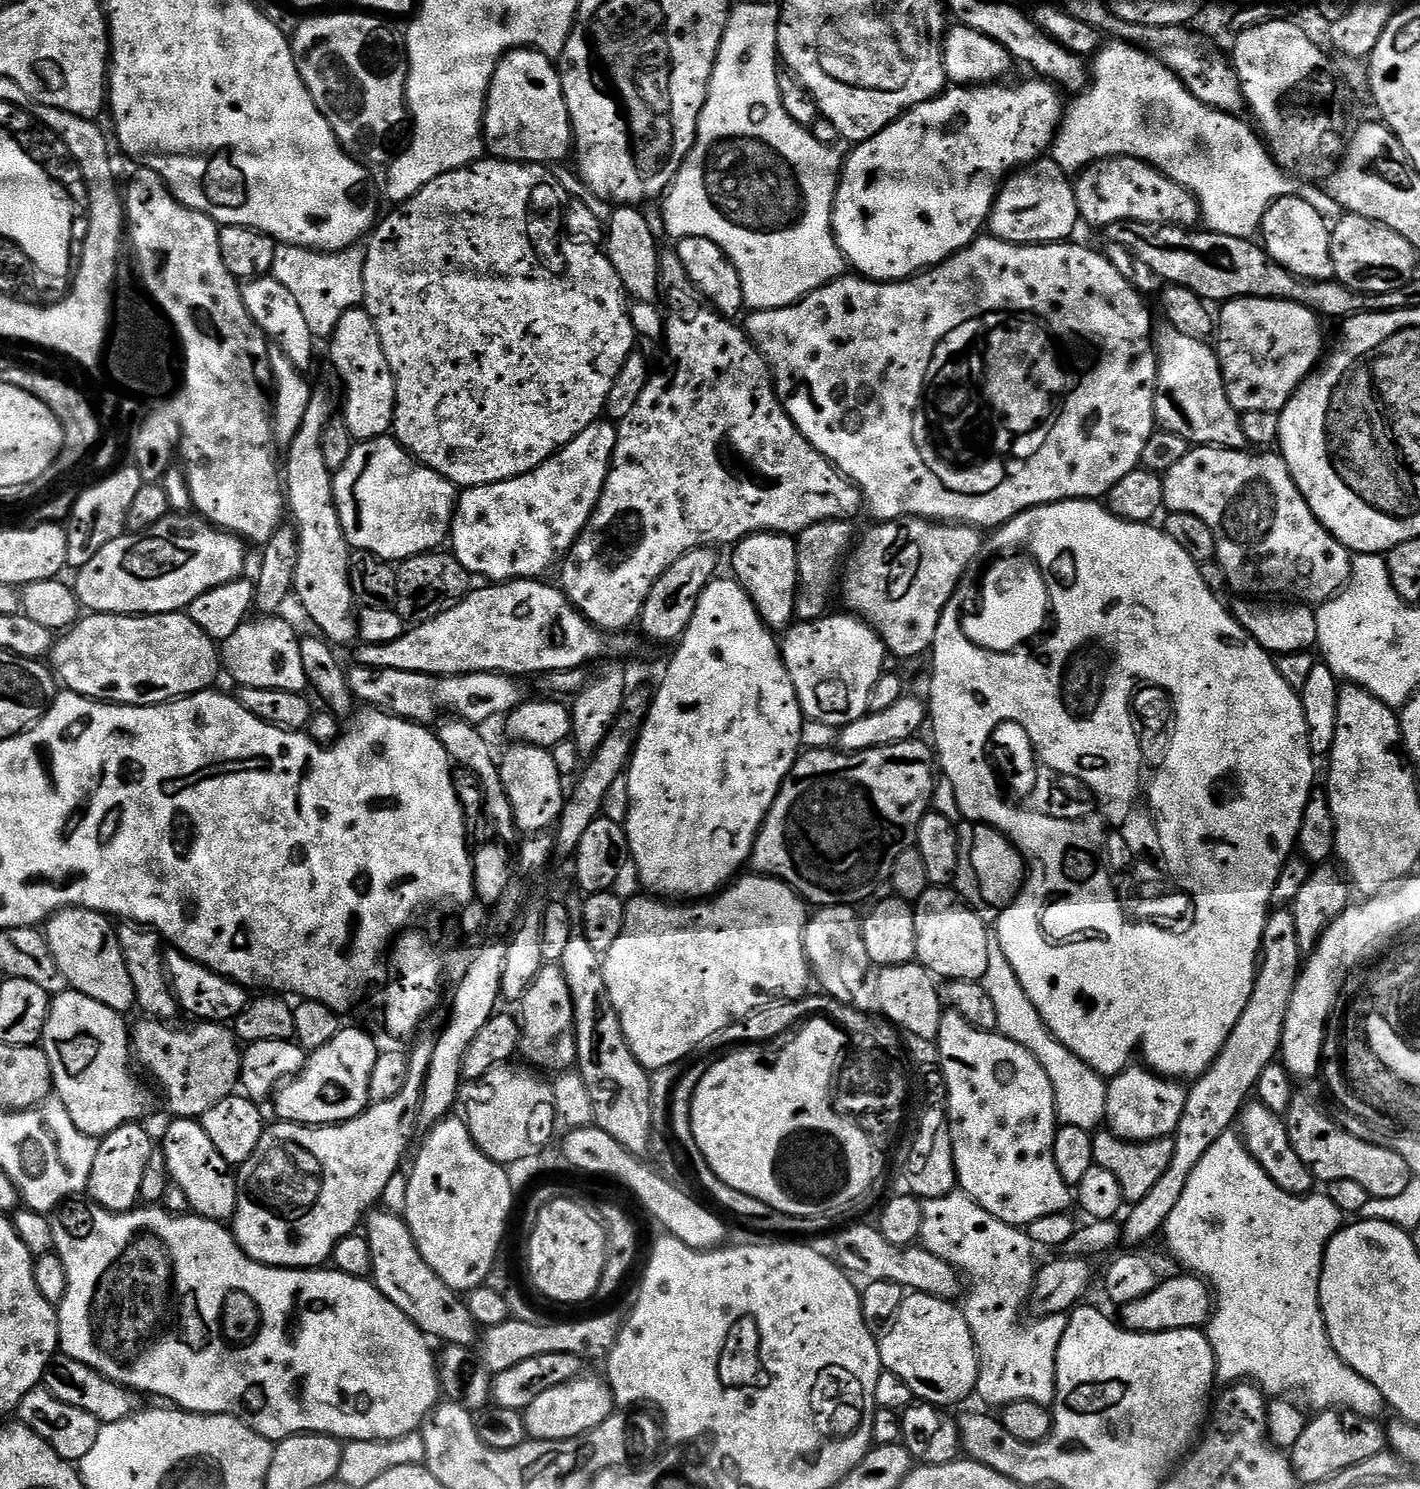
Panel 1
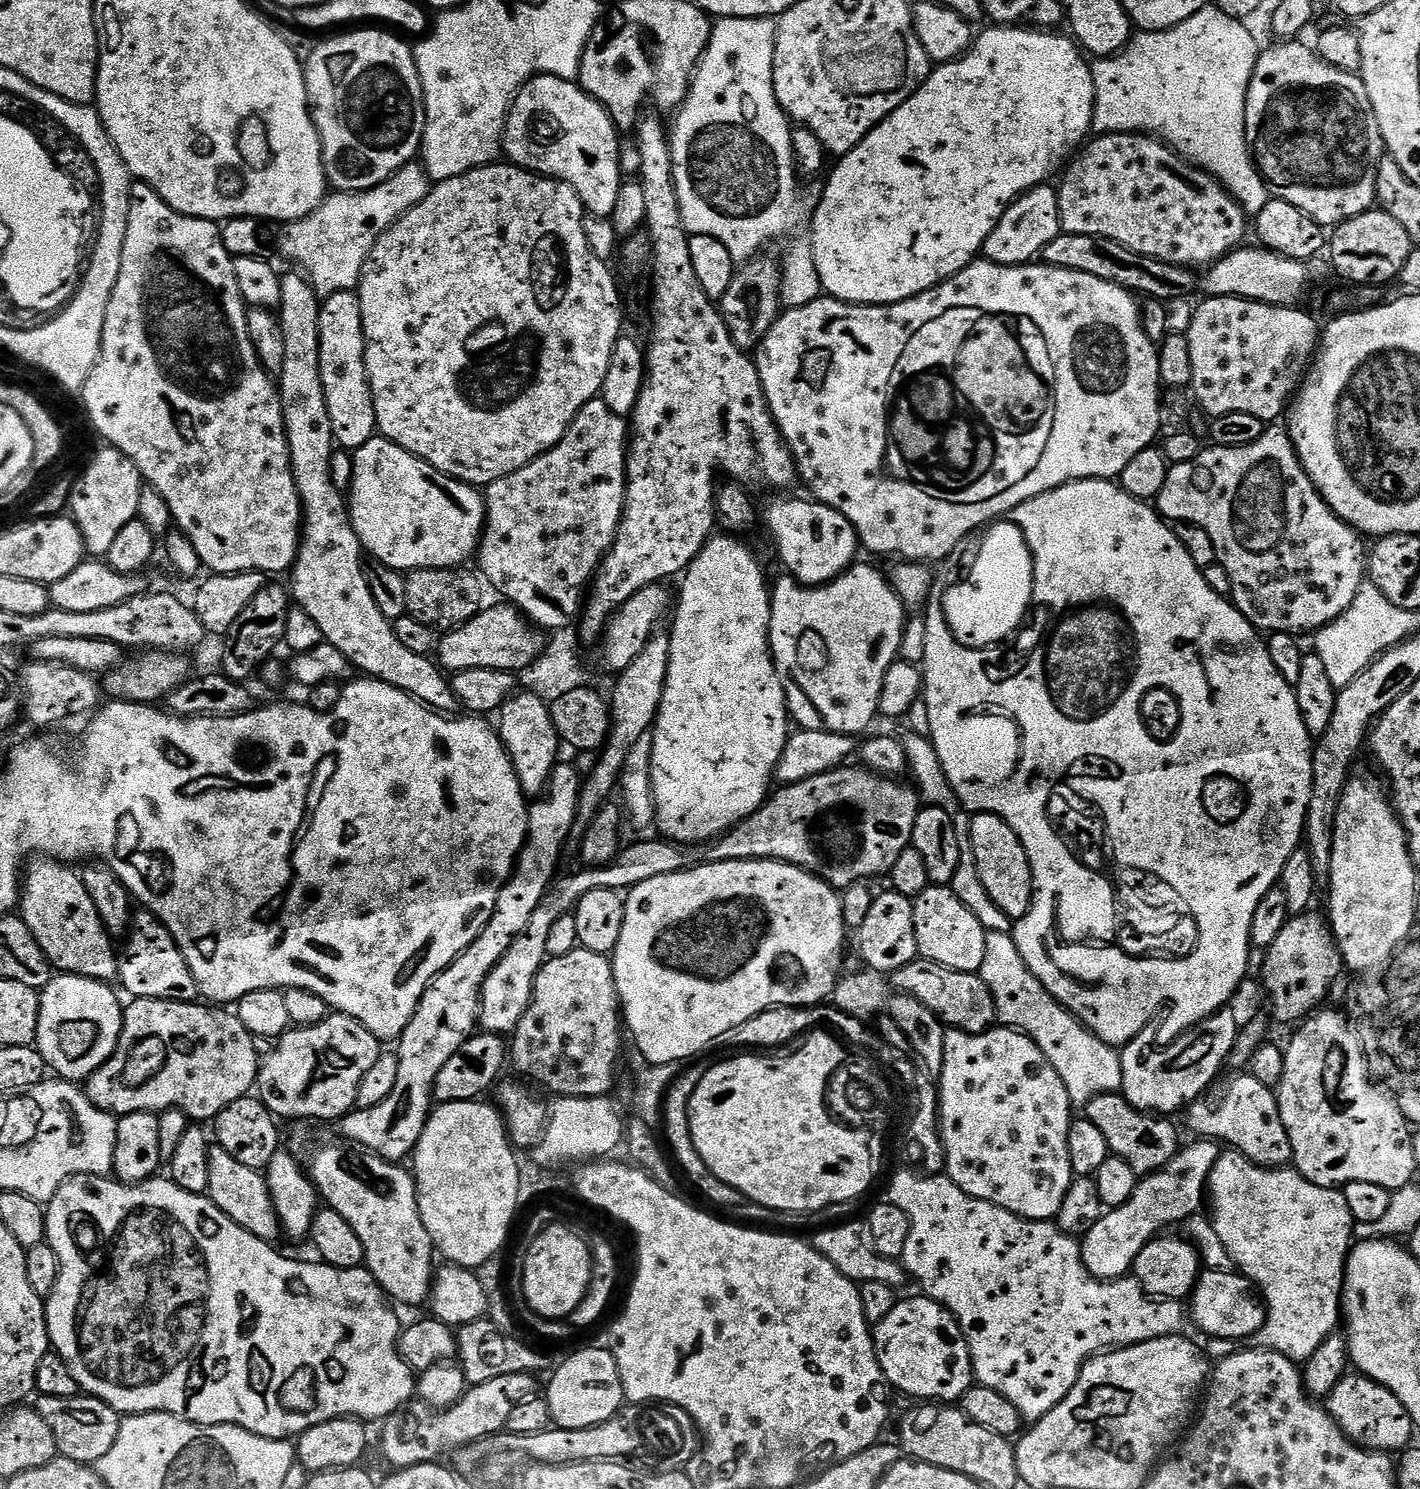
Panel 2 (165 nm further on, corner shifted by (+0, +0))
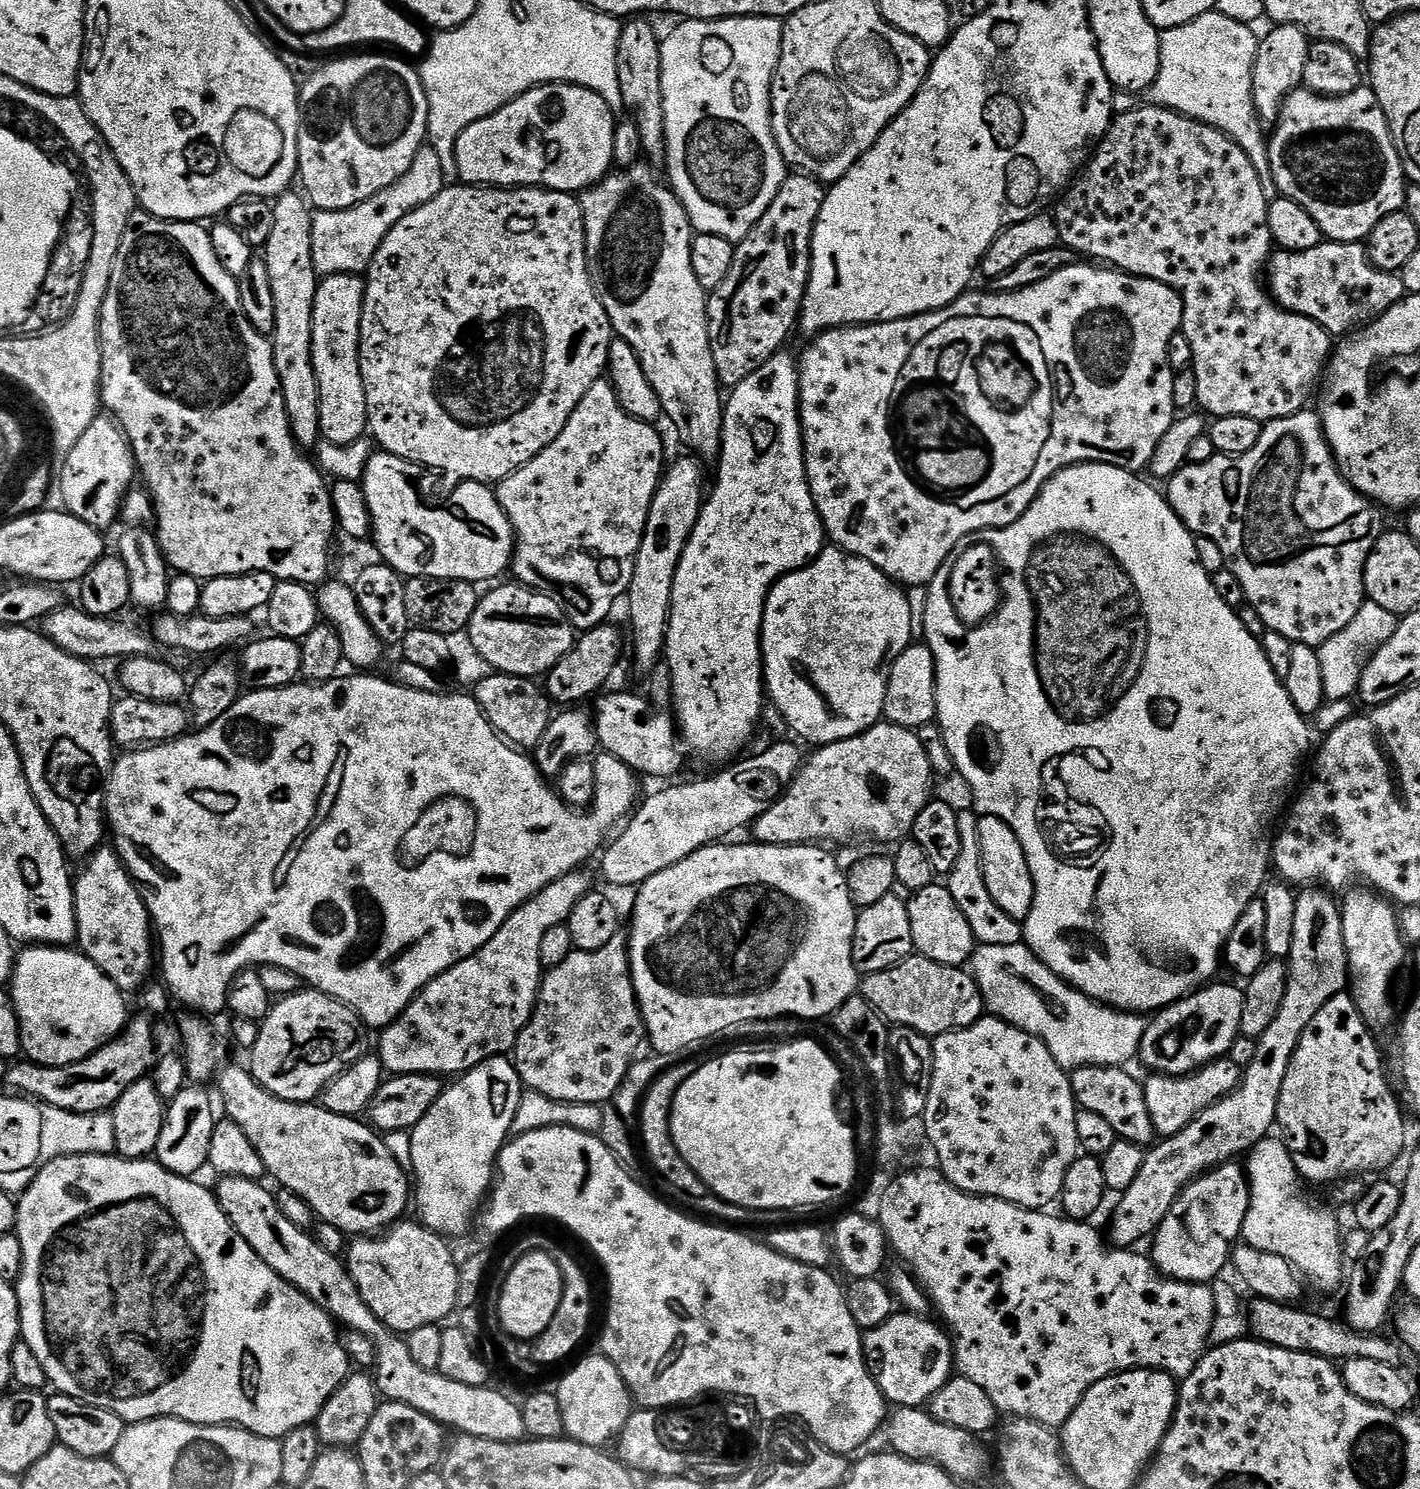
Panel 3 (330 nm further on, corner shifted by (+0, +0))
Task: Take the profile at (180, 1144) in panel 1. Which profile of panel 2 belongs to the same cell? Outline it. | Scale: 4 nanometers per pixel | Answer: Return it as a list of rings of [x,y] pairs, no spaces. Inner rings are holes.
[[[219,1146],[208,1150],[208,1191],[209,1200],[215,1202],[218,1210],[226,1214],[238,1226],[242,1226],[259,1240],[276,1242],[281,1239],[282,1229],[280,1219],[276,1217],[276,1207],[268,1193],[268,1183],[259,1171],[250,1166],[242,1166],[238,1158],[230,1158],[226,1150]]]

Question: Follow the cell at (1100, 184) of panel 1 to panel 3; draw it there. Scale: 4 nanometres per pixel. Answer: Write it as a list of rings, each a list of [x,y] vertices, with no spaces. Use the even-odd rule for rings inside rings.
[[[1147,107],[1132,108],[1129,112],[1122,113],[1121,116],[1119,113],[1113,119],[1107,134],[1096,145],[1094,155],[1087,161],[1086,167],[1079,173],[1078,179],[1059,197],[1060,205],[1057,206],[1056,212],[1054,211],[1054,219],[1058,226],[1060,244],[1063,247],[1071,248],[1081,257],[1103,262],[1113,269],[1127,272],[1130,276],[1145,276],[1147,280],[1162,282],[1184,297],[1182,336],[1188,339],[1188,348],[1192,351],[1190,369],[1197,376],[1196,404],[1199,407],[1204,407],[1203,411],[1209,417],[1239,414],[1242,418],[1254,418],[1261,422],[1267,422],[1281,420],[1287,416],[1293,416],[1295,412],[1305,411],[1307,404],[1304,403],[1311,398],[1312,391],[1314,391],[1313,396],[1317,391],[1318,381],[1321,379],[1330,359],[1330,353],[1333,351],[1334,340],[1321,324],[1316,324],[1310,318],[1288,312],[1280,307],[1262,287],[1261,281],[1259,284],[1258,281],[1252,280],[1256,276],[1254,265],[1244,264],[1240,268],[1240,256],[1252,256],[1255,252],[1268,254],[1274,248],[1268,221],[1270,201],[1266,198],[1266,194],[1262,194],[1262,182],[1258,182],[1258,170],[1254,170],[1254,162],[1250,162],[1250,158],[1246,158],[1242,146],[1235,144],[1231,138],[1219,132],[1214,126],[1191,120],[1169,108]]]

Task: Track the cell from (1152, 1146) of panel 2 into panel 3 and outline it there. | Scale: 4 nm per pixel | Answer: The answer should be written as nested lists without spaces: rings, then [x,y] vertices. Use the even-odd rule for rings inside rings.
[[[1086,1066],[1071,1073],[1072,1093],[1080,1108],[1101,1115],[1114,1126],[1117,1137],[1129,1140],[1141,1146],[1157,1143],[1156,1127],[1150,1118],[1150,1106],[1146,1106],[1144,1085],[1128,1073],[1123,1067]]]

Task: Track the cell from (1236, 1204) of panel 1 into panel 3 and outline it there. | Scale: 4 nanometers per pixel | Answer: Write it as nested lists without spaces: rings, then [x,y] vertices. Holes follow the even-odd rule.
[[[1275,1138],[1258,1142],[1247,1153],[1247,1160],[1246,1171],[1252,1201],[1245,1218],[1243,1243],[1286,1257],[1297,1272],[1309,1272],[1313,1286],[1324,1292],[1334,1291],[1340,1283],[1341,1287],[1346,1280],[1346,1270],[1344,1274],[1344,1240],[1340,1237],[1342,1229],[1339,1218],[1333,1209],[1311,1204],[1304,1197],[1305,1185],[1294,1166],[1294,1158],[1287,1143]]]

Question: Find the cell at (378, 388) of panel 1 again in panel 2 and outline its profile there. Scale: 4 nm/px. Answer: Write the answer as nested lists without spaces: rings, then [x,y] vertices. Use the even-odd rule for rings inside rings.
[[[351,291],[327,297],[320,305],[320,377],[333,441],[344,450],[361,448],[377,431],[374,395],[365,370],[365,355],[364,314],[359,295]]]

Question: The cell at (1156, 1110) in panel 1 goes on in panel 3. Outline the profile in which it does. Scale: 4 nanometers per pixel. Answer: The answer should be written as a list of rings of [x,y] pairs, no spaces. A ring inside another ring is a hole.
[[[1209,983],[1176,1004],[1162,1008],[1151,1019],[1140,1043],[1139,1063],[1161,1076],[1191,1076],[1213,1060],[1227,1057],[1240,1035],[1245,989],[1232,984]]]

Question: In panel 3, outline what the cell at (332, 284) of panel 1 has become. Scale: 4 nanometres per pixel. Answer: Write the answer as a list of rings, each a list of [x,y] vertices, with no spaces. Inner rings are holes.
[[[425,146],[414,154],[414,162],[410,162],[410,170],[398,178],[386,190],[378,190],[374,198],[366,198],[366,202],[358,202],[358,206],[346,210],[317,211],[312,217],[312,249],[314,250],[314,266],[321,277],[334,274],[367,273],[372,264],[374,254],[378,254],[378,246],[390,234],[394,226],[406,214],[418,210],[418,206],[426,206],[446,187],[442,174],[442,158],[430,146]]]

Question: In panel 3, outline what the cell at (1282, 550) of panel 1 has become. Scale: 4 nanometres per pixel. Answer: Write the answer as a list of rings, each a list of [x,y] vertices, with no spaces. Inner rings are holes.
[[[1305,410],[1295,412],[1293,416],[1287,416],[1281,420],[1269,420],[1264,424],[1262,438],[1258,438],[1258,446],[1241,456],[1221,456],[1214,455],[1208,462],[1201,464],[1187,463],[1179,472],[1172,475],[1171,480],[1166,484],[1166,495],[1168,505],[1176,511],[1178,518],[1196,536],[1210,538],[1210,542],[1218,542],[1219,548],[1224,555],[1225,565],[1242,582],[1244,599],[1254,611],[1260,615],[1260,620],[1265,625],[1267,631],[1282,634],[1282,638],[1291,640],[1293,644],[1305,644],[1314,649],[1319,649],[1342,626],[1350,623],[1350,618],[1358,614],[1358,610],[1364,605],[1364,567],[1374,550],[1374,546],[1379,542],[1382,533],[1385,531],[1385,513],[1367,496],[1363,496],[1357,488],[1352,488],[1350,482],[1340,472],[1336,460],[1332,457],[1332,451],[1328,446],[1328,440],[1324,437],[1324,425],[1320,422],[1320,417],[1315,411]]]

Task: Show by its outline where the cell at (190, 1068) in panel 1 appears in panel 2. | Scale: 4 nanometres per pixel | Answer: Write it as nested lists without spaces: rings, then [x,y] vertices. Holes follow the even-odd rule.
[[[146,998],[145,1000],[133,999],[131,1003],[132,1005],[127,1005],[124,1008],[124,1025],[120,1031],[118,1046],[114,1050],[114,1054],[93,1076],[88,1077],[83,1085],[85,1095],[90,1098],[90,1102],[94,1102],[94,1106],[98,1106],[103,1112],[111,1112],[117,1118],[129,1116],[135,1112],[161,1114],[176,1109],[187,1116],[189,1121],[204,1122],[200,1120],[208,1120],[208,1122],[212,1122],[215,1121],[216,1117],[221,1116],[231,1104],[245,1099],[251,1093],[248,1091],[253,1091],[256,1088],[256,1075],[260,1072],[262,1056],[261,1053],[256,1053],[257,1041],[248,1033],[246,1026],[242,1026],[242,1022],[236,1017],[235,1011],[225,1010],[220,1006],[209,1006],[204,1002],[189,1002],[187,1000],[155,1000],[154,998]]]

